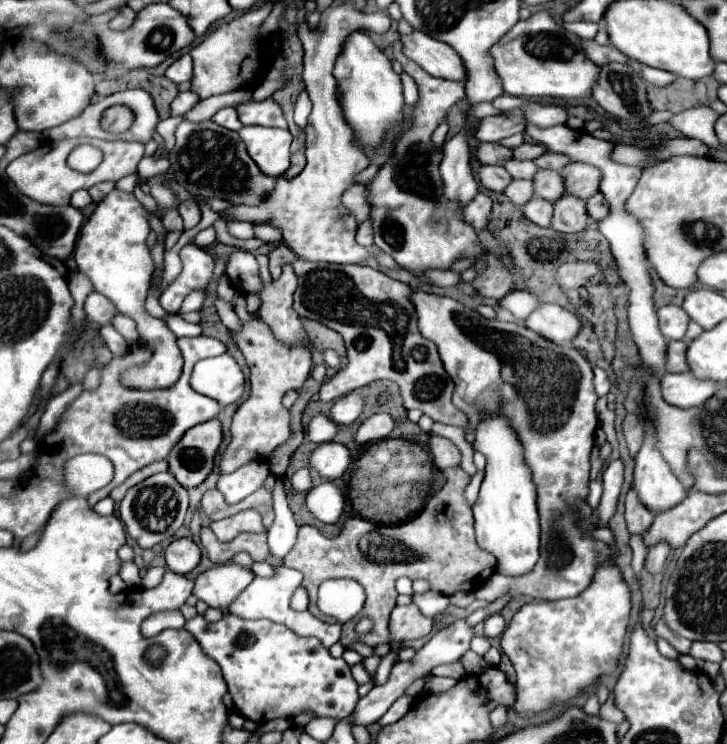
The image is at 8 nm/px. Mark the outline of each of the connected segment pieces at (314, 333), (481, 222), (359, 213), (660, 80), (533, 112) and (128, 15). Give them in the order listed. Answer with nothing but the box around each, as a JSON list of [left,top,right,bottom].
[[302,318,346,360],[464,194,492,232],[344,186,370,222],[642,66,674,86],[524,102,568,126],[108,6,136,30]]

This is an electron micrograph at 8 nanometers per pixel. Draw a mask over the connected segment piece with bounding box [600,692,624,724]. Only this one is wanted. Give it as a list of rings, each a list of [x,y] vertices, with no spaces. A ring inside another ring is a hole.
[[[610,692],[610,696],[608,696],[608,700],[602,704],[602,708],[600,708],[600,716],[602,716],[604,720],[616,722],[616,724],[620,724],[620,722],[624,720],[622,710],[618,710],[616,704],[614,704],[614,694],[612,694],[612,692]]]

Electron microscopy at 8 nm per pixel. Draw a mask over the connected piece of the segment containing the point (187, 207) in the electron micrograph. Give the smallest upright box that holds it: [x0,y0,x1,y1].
[179,202,202,230]

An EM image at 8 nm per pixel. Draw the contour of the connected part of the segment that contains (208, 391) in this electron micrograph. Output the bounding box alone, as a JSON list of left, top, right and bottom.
[190,354,244,406]

